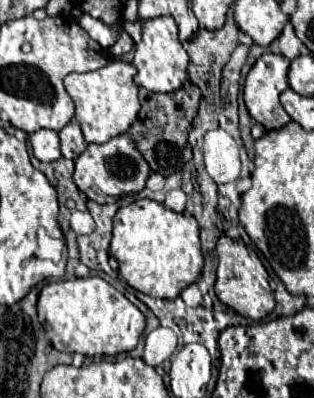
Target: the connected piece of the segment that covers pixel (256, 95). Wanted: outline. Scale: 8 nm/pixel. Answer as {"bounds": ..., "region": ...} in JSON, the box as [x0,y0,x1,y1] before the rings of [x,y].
{"bounds":[244,53,290,131],"region":[[[264,53],[256,63],[254,67],[250,69],[246,81],[244,81],[244,103],[246,103],[246,109],[250,113],[250,117],[260,123],[266,131],[278,131],[282,129],[284,125],[290,123],[290,117],[288,113],[284,111],[282,103],[280,103],[280,93],[288,87],[288,79],[286,79],[286,73],[288,73],[288,67],[290,67],[290,59],[286,59],[284,55],[274,55],[274,53]]]}

